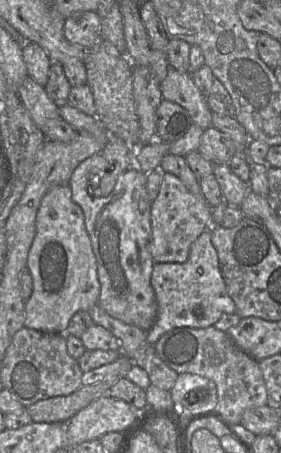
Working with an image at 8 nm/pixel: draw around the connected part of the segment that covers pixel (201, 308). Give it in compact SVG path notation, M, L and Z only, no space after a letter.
M212 226L191 245L189 256L184 263L154 263L151 286L157 301L157 316L154 325L147 332L147 340L155 344L165 333L174 328L207 328L214 326L223 314L236 312L220 270L218 255L212 244Z

